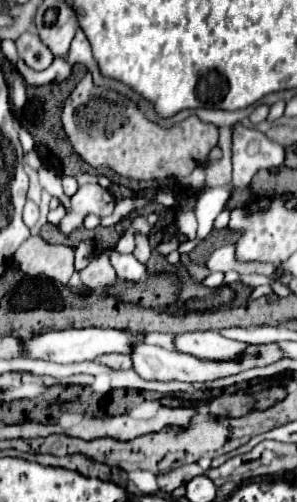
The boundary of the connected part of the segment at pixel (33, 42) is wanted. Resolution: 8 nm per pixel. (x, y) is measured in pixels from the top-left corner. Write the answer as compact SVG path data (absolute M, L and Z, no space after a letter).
M25 31L17 41L17 53L25 61L27 67L35 71L43 71L53 63L51 51L39 41L39 35L35 31Z

